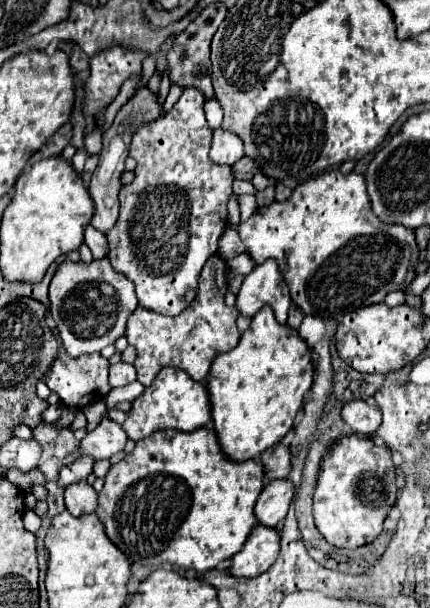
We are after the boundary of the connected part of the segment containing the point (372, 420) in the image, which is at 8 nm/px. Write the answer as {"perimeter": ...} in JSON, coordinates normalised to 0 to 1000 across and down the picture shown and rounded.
{"perimeter":[[[851,660],[809,663],[795,676],[795,689],[823,706],[833,715],[865,715],[884,702],[884,673],[870,666],[856,666]]]}

